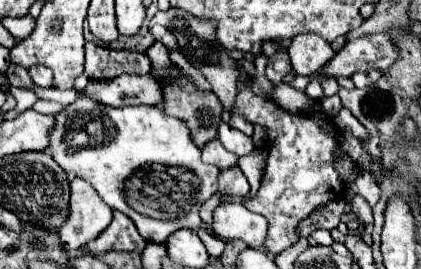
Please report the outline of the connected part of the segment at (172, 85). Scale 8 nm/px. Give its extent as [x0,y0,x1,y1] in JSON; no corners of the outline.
[147,42,223,148]

